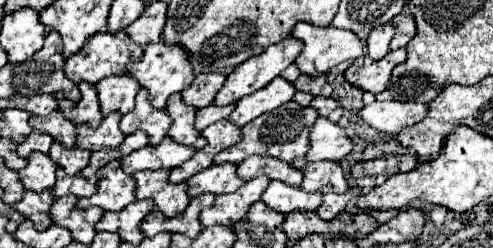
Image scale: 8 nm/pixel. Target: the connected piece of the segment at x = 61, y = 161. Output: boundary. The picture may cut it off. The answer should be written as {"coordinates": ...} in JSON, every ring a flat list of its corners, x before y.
{"coordinates":[[53,142,53,148,51,148,49,156,67,174,79,174,89,164,91,150,85,150,85,148,65,148,61,142]]}

